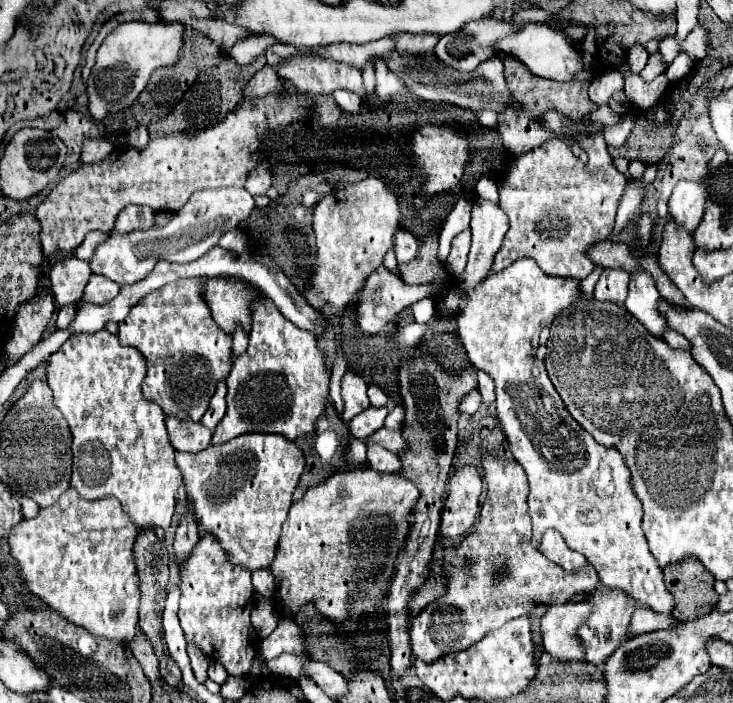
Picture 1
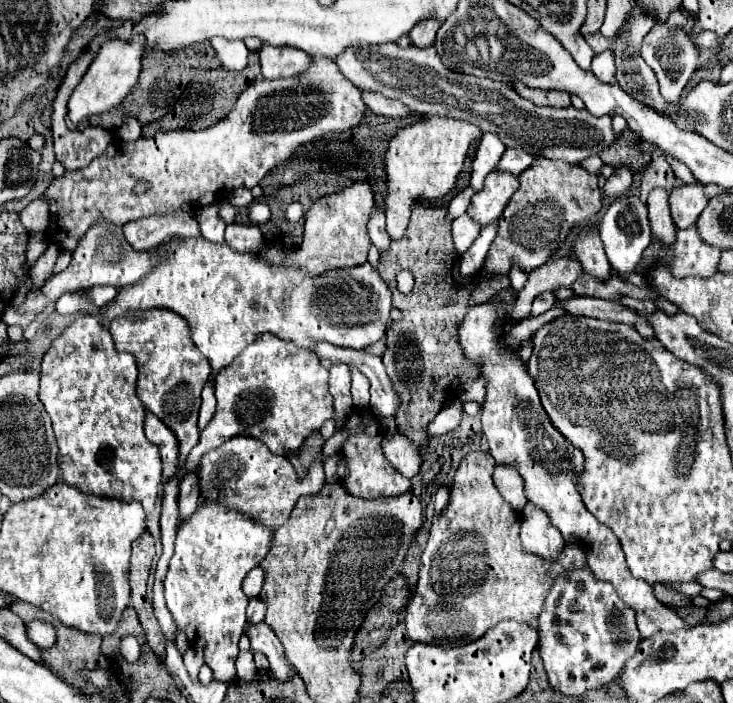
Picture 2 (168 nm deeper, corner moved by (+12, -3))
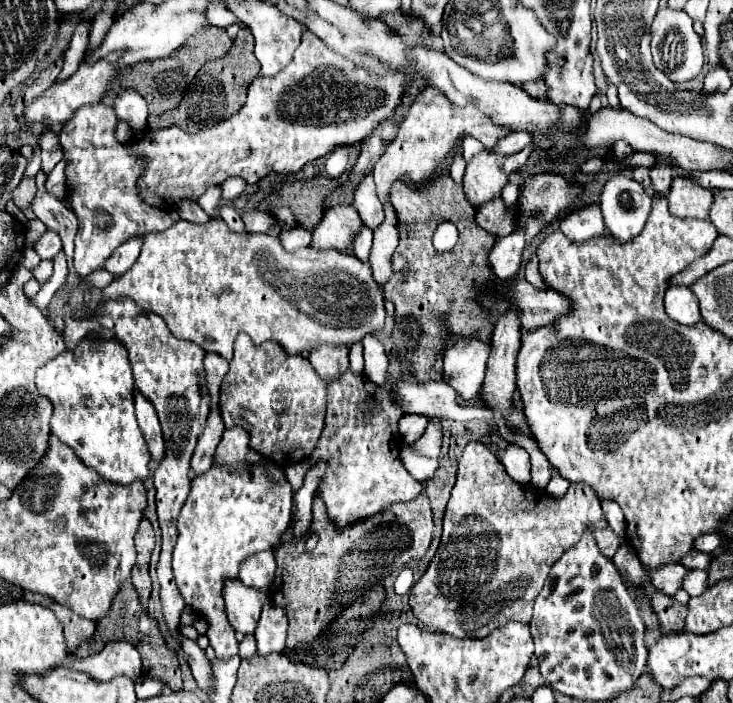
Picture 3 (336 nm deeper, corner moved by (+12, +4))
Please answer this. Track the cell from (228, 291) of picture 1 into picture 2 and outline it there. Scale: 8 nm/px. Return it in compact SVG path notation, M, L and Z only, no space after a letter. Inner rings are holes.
M198 236L166 242L160 256L152 256L152 270L136 284L120 288L118 296L100 308L100 322L112 322L122 312L150 308L164 308L184 318L190 326L192 342L206 356L212 370L220 372L220 368L226 368L238 356L238 352L242 352L242 346L252 344L264 332L294 342L298 348L310 352L314 352L318 342L330 342L344 348L368 348L384 338L392 310L392 294L376 268L372 268L368 262L356 268L324 272L324 276L310 276L308 272L286 264L270 264L258 254L236 252L226 242L214 244Z

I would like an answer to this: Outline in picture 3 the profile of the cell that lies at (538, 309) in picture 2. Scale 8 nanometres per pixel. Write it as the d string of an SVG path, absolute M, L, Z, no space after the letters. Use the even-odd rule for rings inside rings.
M532 255L526 265L526 277L528 277L530 285L534 285L536 289L546 289L546 281L542 279L542 275L538 271L538 257L536 255Z

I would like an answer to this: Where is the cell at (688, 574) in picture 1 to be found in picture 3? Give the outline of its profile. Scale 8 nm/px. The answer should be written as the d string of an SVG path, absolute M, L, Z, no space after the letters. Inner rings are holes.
M654 591L652 593L652 607L658 613L660 625L662 625L662 633L676 633L684 629L684 605L676 603L676 601L664 601L662 593Z

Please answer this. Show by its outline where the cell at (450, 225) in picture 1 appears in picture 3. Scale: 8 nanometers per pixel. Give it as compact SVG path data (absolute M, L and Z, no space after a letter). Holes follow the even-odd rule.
M455 155L449 167L449 173L452 179L462 185L463 176L466 168L466 162L461 155Z

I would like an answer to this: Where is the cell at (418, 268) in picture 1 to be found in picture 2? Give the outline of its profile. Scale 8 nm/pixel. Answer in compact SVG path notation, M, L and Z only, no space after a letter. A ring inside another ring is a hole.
M414 202L406 234L400 240L394 240L388 252L382 252L376 268L392 290L392 306L402 312L402 320L392 322L386 330L386 352L382 356L386 372L402 398L396 424L398 430L418 446L428 442L426 426L434 420L436 412L446 400L454 398L452 384L462 384L468 376L472 380L480 376L476 364L464 360L464 352L460 352L456 340L456 324L464 320L464 308L468 308L468 304L492 300L500 288L510 288L508 276L476 280L480 272L468 278L460 274L460 258L454 250L450 224L446 206L422 206L420 202ZM402 268L412 270L416 278L412 292L406 296L396 290L396 272Z

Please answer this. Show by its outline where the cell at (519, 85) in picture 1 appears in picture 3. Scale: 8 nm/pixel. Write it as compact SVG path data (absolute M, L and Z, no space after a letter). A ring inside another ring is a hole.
M542 79L536 81L536 83L524 83L522 89L524 89L528 95L532 95L534 99L546 99L546 97L548 97L548 87L546 87L546 83L544 83Z

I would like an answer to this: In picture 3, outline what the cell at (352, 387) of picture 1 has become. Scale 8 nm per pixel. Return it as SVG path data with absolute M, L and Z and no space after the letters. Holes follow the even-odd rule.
M322 345L308 355L312 367L326 381L340 379L348 371L348 347L330 347Z

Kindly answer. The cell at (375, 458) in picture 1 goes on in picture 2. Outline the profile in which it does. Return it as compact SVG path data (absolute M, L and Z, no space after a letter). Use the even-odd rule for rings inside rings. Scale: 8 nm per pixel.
M352 410L352 416L346 416L344 420L334 418L334 424L336 428L348 428L350 432L348 440L342 444L342 456L346 458L346 476L342 484L350 496L372 500L372 498L392 498L404 492L412 492L412 482L404 478L400 472L396 472L396 468L392 468L392 464L386 460L380 448L380 440L384 438L386 432L380 420L370 410ZM364 416L370 418L368 424L362 424Z

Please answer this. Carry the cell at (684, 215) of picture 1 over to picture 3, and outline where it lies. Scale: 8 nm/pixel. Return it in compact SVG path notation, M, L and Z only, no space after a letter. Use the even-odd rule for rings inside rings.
M676 177L668 193L668 203L670 203L670 213L676 217L704 219L708 217L708 209L712 203L712 191L692 183L690 179Z

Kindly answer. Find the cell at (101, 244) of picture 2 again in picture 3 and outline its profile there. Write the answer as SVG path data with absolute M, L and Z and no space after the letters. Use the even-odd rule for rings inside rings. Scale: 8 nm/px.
M96 103L80 107L78 113L66 121L64 129L60 131L60 145L70 165L66 183L74 187L70 203L80 219L74 249L74 267L82 277L100 271L112 251L120 247L128 237L159 233L180 220L175 210L148 207L138 197L136 181L140 177L144 161L140 155L126 153L122 143L116 141L116 123L118 119L114 109L104 103Z

